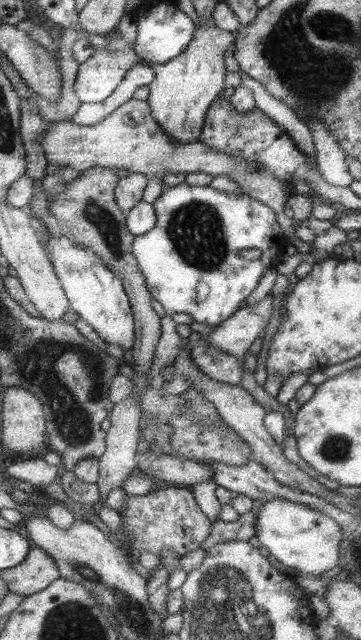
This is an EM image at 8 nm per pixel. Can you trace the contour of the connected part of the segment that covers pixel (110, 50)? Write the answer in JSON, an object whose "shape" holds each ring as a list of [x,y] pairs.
{"shape":[[[109,33],[106,35],[106,39],[108,39],[108,42],[102,48],[95,49],[90,58],[78,64],[75,81],[73,82],[73,92],[80,103],[104,101],[112,91],[116,91],[116,88],[131,69],[130,67],[140,63],[145,65],[144,61],[134,53],[133,46],[124,41],[119,34]]]}

